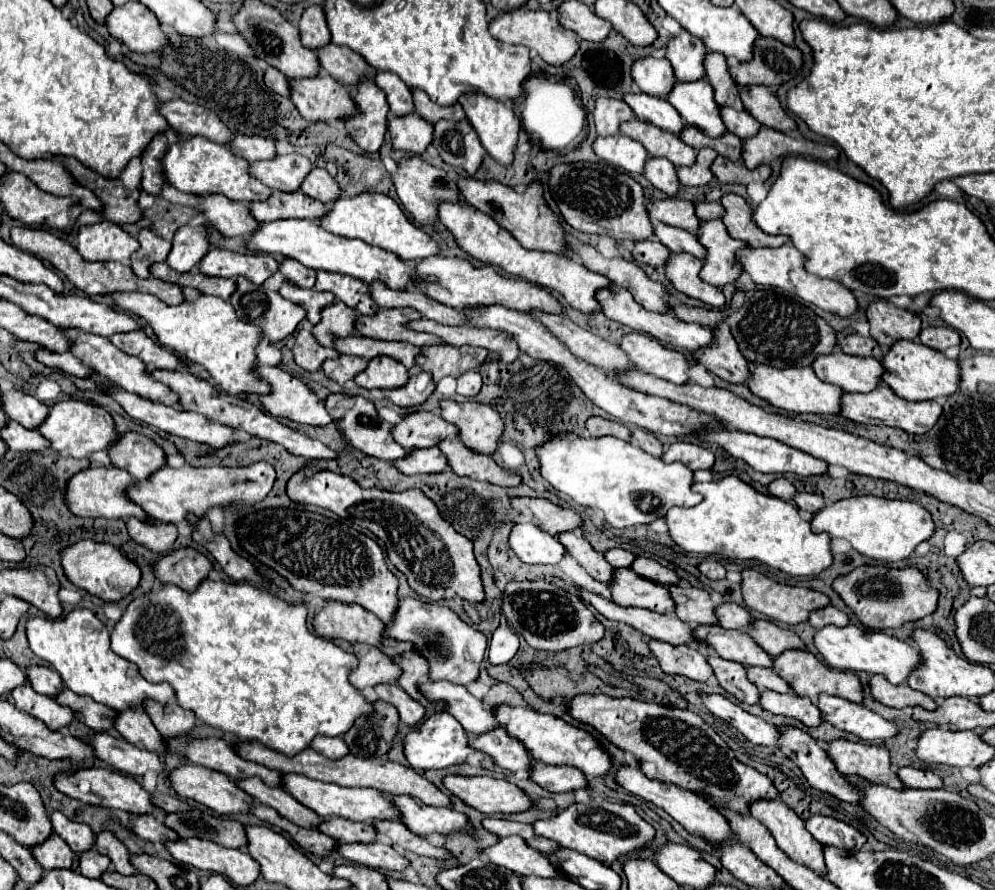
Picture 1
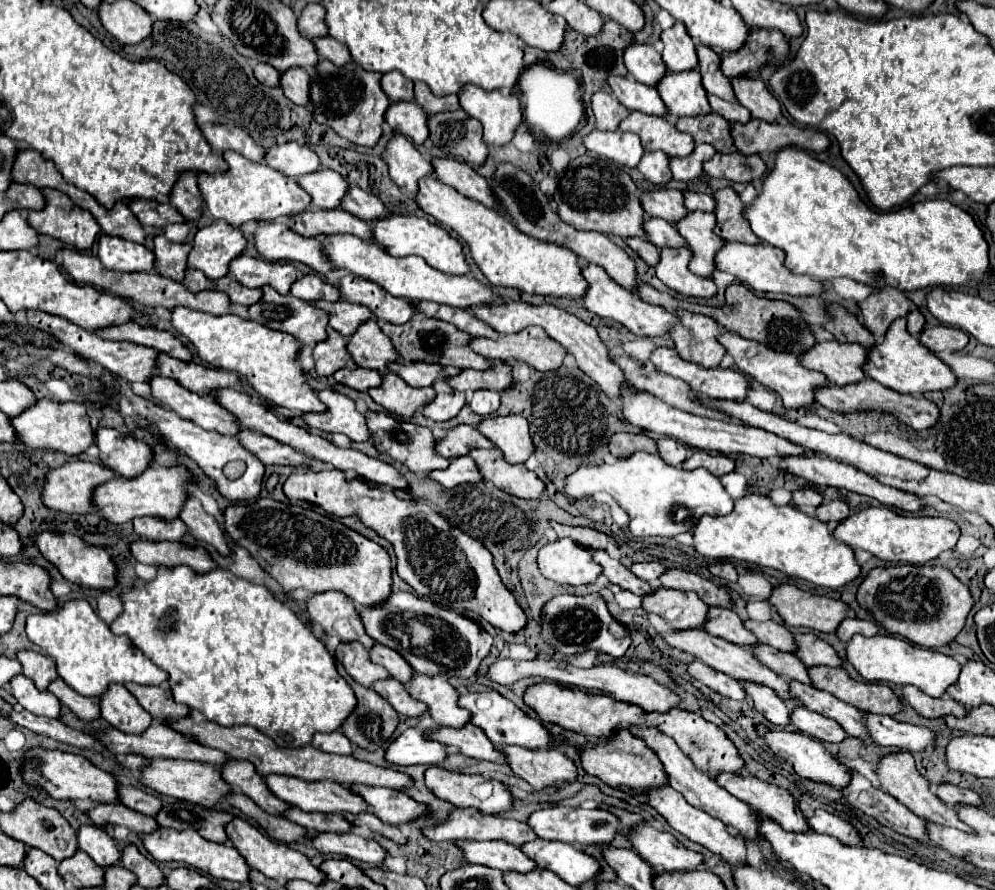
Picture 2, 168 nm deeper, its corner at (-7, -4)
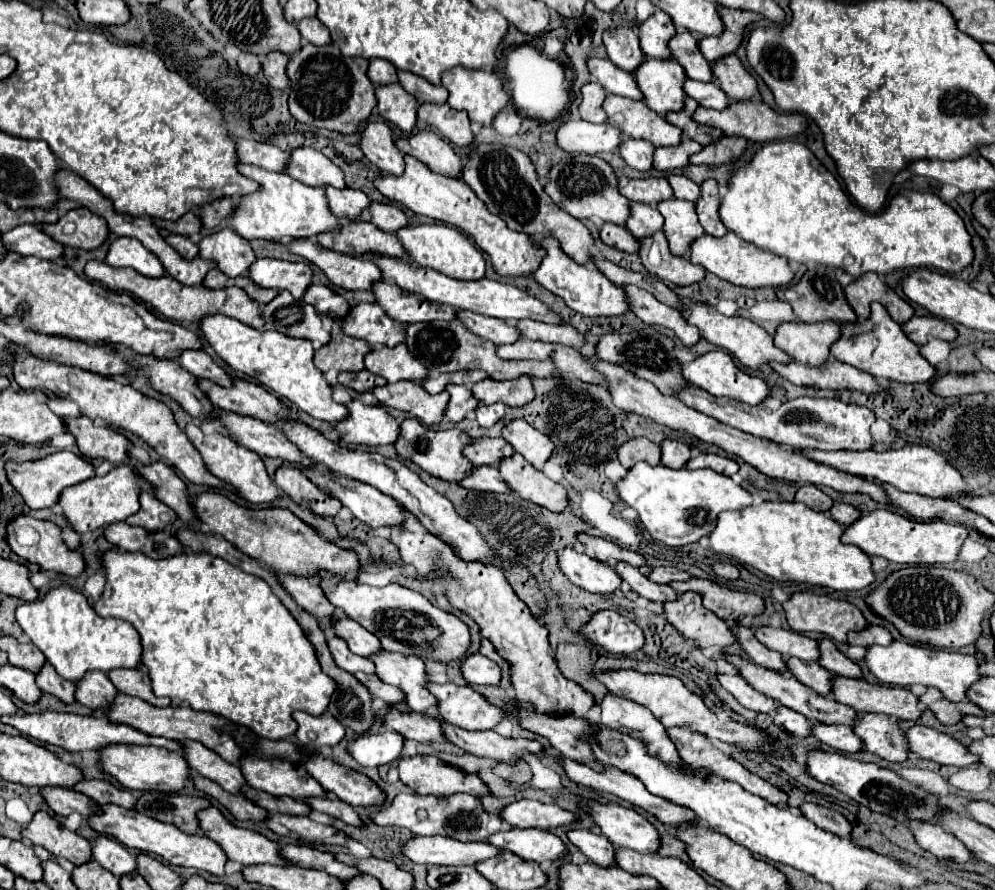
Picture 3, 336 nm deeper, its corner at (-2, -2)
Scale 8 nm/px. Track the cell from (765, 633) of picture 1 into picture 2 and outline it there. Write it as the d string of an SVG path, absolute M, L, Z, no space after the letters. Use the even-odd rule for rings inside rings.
M805 633L805 635L795 635L795 639L799 645L797 655L807 667L817 667L817 665L841 667L843 665L843 661L835 653L835 649L829 643L825 643L823 639L819 639L817 635Z

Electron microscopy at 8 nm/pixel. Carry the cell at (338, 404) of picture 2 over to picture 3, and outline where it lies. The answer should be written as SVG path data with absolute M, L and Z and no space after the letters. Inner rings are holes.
M360 401L346 403L348 417L334 425L342 441L352 445L388 445L398 439L398 421L380 405L362 405Z

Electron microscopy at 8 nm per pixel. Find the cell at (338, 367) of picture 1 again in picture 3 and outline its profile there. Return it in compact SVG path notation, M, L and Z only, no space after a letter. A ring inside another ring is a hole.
M366 369L358 371L358 373L340 373L338 375L338 383L348 387L348 389L354 389L358 393L364 393L364 391L370 391L372 387L378 387L378 385L384 385L386 381Z

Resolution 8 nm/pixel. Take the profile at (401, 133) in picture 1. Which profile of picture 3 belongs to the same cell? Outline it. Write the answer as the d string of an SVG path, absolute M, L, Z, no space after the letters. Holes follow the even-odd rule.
M396 83L396 85L384 85L384 87L376 89L376 97L378 97L378 113L386 121L394 123L396 127L400 127L406 133L410 133L414 129L418 101L410 93L406 93Z

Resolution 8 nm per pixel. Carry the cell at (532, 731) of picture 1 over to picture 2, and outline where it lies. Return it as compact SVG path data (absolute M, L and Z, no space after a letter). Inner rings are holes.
M471 691L459 697L459 707L467 709L471 713L471 723L485 731L485 735L497 743L497 745L521 745L521 747L549 747L557 749L557 743L551 739L547 729L525 715L515 703L501 697L497 691Z

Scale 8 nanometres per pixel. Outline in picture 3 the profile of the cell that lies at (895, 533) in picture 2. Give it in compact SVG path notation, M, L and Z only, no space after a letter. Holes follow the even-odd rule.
M876 509L862 515L848 525L842 533L842 541L860 547L866 555L880 555L894 563L904 565L934 565L956 561L958 549L968 537L968 529L946 521L916 521L900 515L894 509Z

